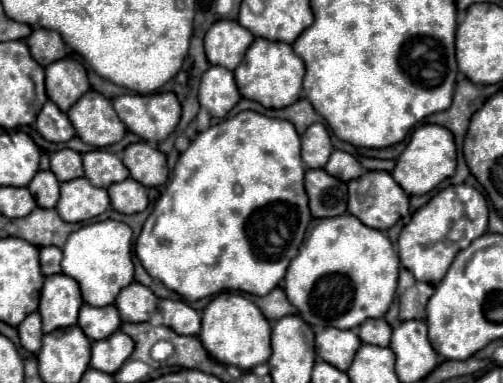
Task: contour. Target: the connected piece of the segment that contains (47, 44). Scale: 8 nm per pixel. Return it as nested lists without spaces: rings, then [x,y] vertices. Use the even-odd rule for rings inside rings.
[[[37,28],[37,30],[31,32],[31,36],[25,42],[27,42],[35,62],[41,64],[43,68],[49,66],[51,62],[61,60],[61,58],[67,56],[67,46],[63,44],[61,36],[57,32],[53,32],[53,30]]]

